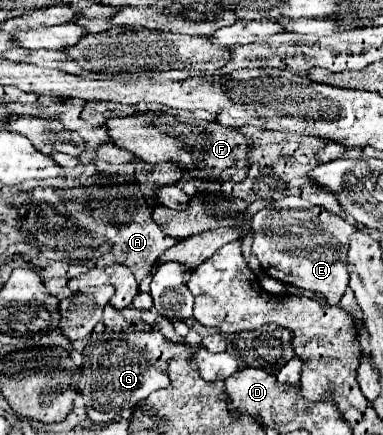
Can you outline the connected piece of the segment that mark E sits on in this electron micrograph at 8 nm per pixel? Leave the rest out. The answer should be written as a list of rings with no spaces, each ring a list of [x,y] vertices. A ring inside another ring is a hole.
[[[264,207],[252,219],[252,253],[258,257],[264,273],[276,281],[296,285],[320,293],[328,305],[338,305],[348,287],[346,253],[350,247],[350,235],[354,225],[348,225],[342,217],[322,209],[274,209]],[[338,239],[338,247],[334,241]]]

